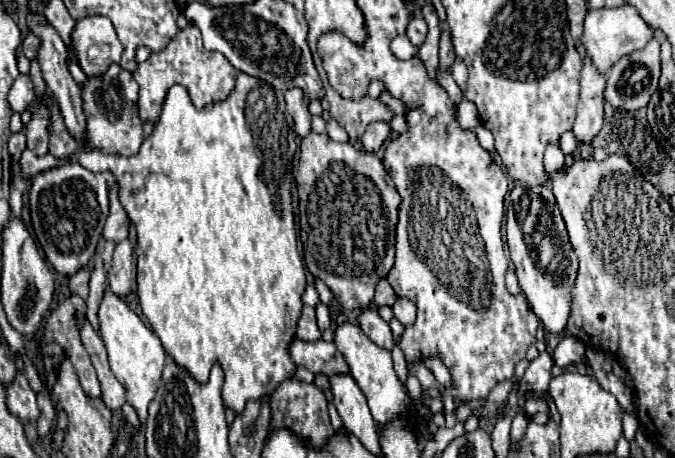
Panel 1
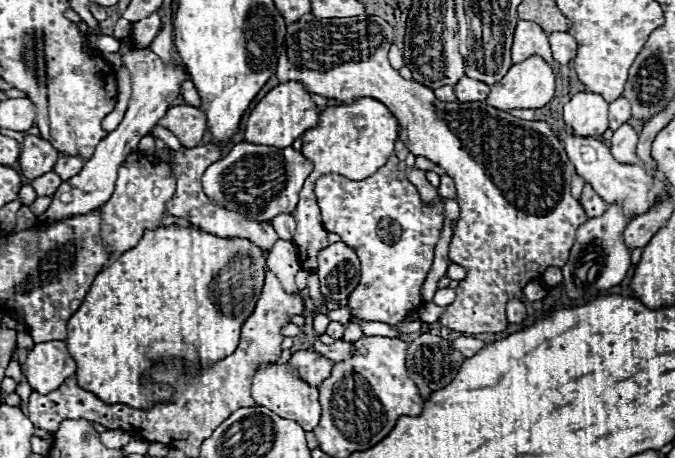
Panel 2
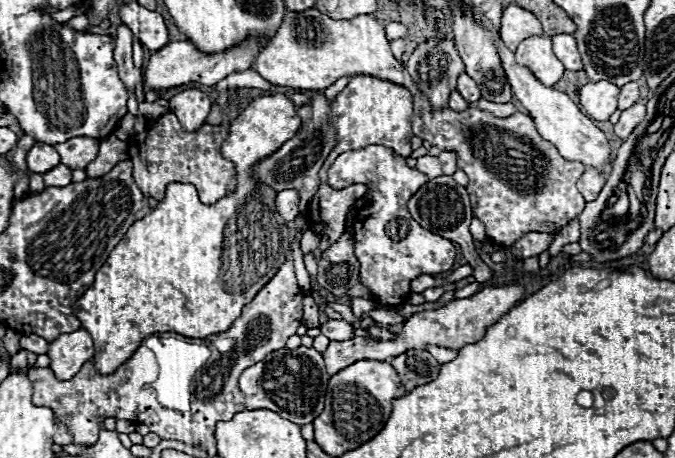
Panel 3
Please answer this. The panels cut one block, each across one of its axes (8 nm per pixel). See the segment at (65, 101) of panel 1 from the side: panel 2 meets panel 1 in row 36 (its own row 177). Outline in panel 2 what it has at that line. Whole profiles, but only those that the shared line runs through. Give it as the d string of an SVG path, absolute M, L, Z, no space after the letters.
M48 172L36 180L32 180L32 188L36 190L38 196L52 196L56 192L56 186L60 186L62 178L56 172Z

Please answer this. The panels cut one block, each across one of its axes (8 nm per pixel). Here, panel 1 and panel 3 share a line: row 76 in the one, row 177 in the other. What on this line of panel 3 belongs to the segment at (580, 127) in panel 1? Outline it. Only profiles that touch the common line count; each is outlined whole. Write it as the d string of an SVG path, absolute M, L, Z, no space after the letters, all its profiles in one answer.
M586 168L586 172L578 180L578 190L586 198L586 202L592 202L598 198L604 182L606 182L606 178L596 168Z

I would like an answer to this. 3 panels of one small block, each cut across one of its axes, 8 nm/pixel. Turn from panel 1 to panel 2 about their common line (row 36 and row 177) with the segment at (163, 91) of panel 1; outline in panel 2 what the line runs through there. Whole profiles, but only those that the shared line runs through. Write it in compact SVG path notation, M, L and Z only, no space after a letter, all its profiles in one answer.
M210 142L204 146L196 146L196 148L180 148L180 150L170 150L170 170L176 178L176 192L174 196L166 202L166 210L172 216L180 216L186 218L188 222L192 222L194 226L200 226L202 230L208 230L210 234L222 236L222 238L248 238L250 242L256 242L256 246L260 246L264 252L268 252L274 242L278 240L278 234L274 232L270 222L256 222L256 220L248 220L244 214L236 212L236 210L228 210L220 204L216 204L214 200L210 200L204 190L202 190L202 174L204 170L218 162L224 154L224 146Z

